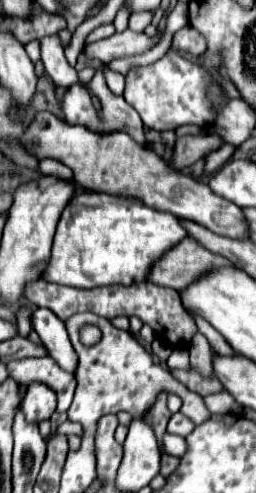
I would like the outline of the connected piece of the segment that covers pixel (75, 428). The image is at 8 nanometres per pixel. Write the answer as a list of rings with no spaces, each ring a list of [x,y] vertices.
[[[69,420],[63,422],[56,430],[55,433],[51,433],[49,437],[47,437],[47,441],[54,437],[57,434],[64,434],[66,436],[75,434],[82,436],[83,435],[83,429],[82,426],[79,423],[71,422]]]

